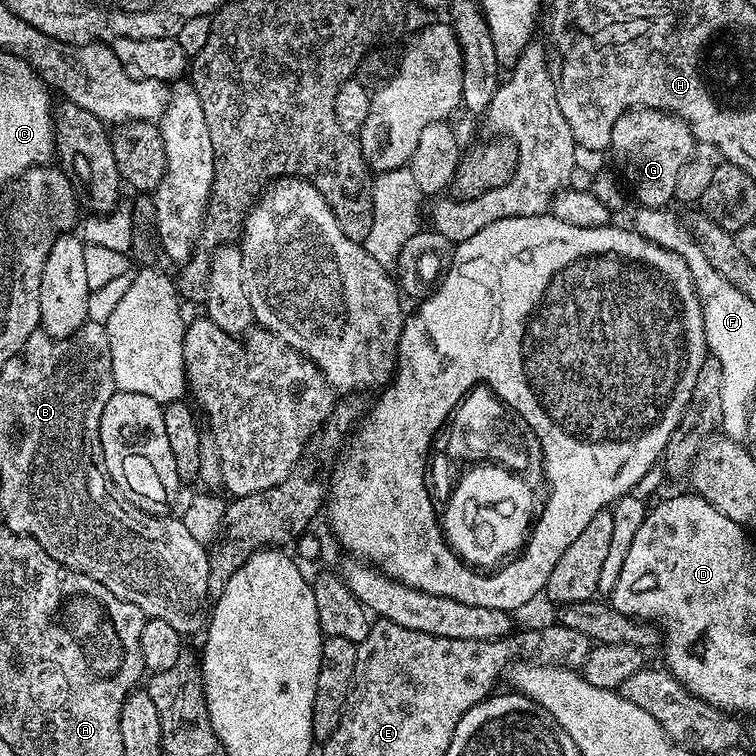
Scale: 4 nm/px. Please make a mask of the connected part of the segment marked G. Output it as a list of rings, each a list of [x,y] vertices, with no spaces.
[[[651,108],[628,109],[611,131],[608,150],[617,173],[632,188],[641,207],[663,209],[676,195],[678,173],[696,146],[692,129],[683,120]]]

